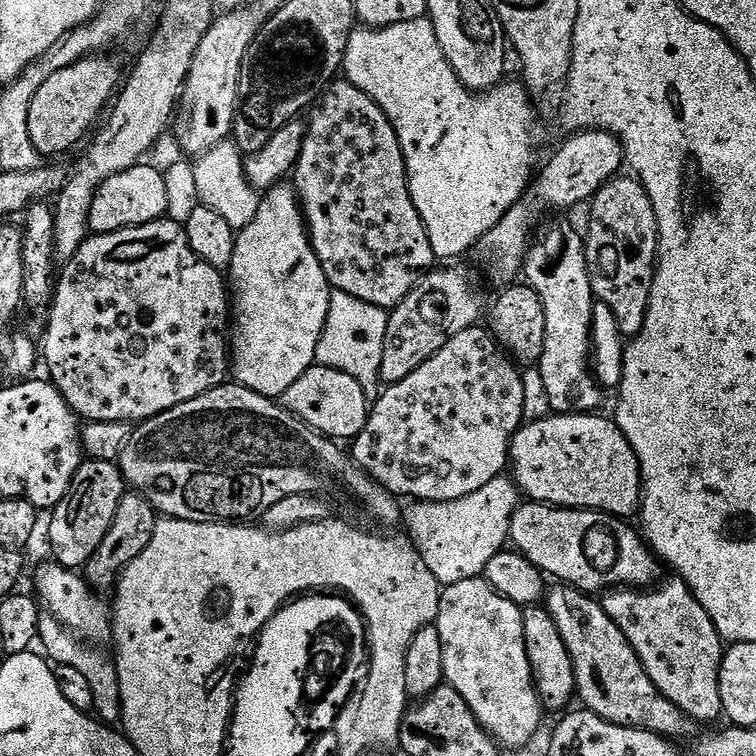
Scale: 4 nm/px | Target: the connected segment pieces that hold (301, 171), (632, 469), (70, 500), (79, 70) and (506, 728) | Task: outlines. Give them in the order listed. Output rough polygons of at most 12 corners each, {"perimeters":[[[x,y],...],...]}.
{"perimeters":[[[344,78],[294,169],[329,284],[396,308],[437,263],[398,134]],[[548,414],[512,439],[529,501],[632,518],[640,463],[615,419]],[[85,459],[50,512],[63,568],[83,569],[126,485],[113,461]],[[89,56],[39,81],[29,140],[64,152],[93,131],[122,84]],[[475,576],[441,591],[447,684],[501,749],[542,705],[521,605]]]}

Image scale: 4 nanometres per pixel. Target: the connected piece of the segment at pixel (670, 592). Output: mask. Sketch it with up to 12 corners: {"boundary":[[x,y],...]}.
{"boundary":[[688,584],[602,603],[650,682],[704,725],[721,719],[726,648]]}

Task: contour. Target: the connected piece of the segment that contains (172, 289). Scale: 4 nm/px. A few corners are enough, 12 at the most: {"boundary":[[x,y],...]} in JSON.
{"boundary":[[161,218],[89,235],[47,375],[84,422],[230,376],[230,288]]}

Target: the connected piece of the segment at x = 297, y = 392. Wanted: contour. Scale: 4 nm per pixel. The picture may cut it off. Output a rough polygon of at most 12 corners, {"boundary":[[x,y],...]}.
{"boundary":[[313,366],[282,407],[307,428],[351,442],[368,421],[361,381]]}

